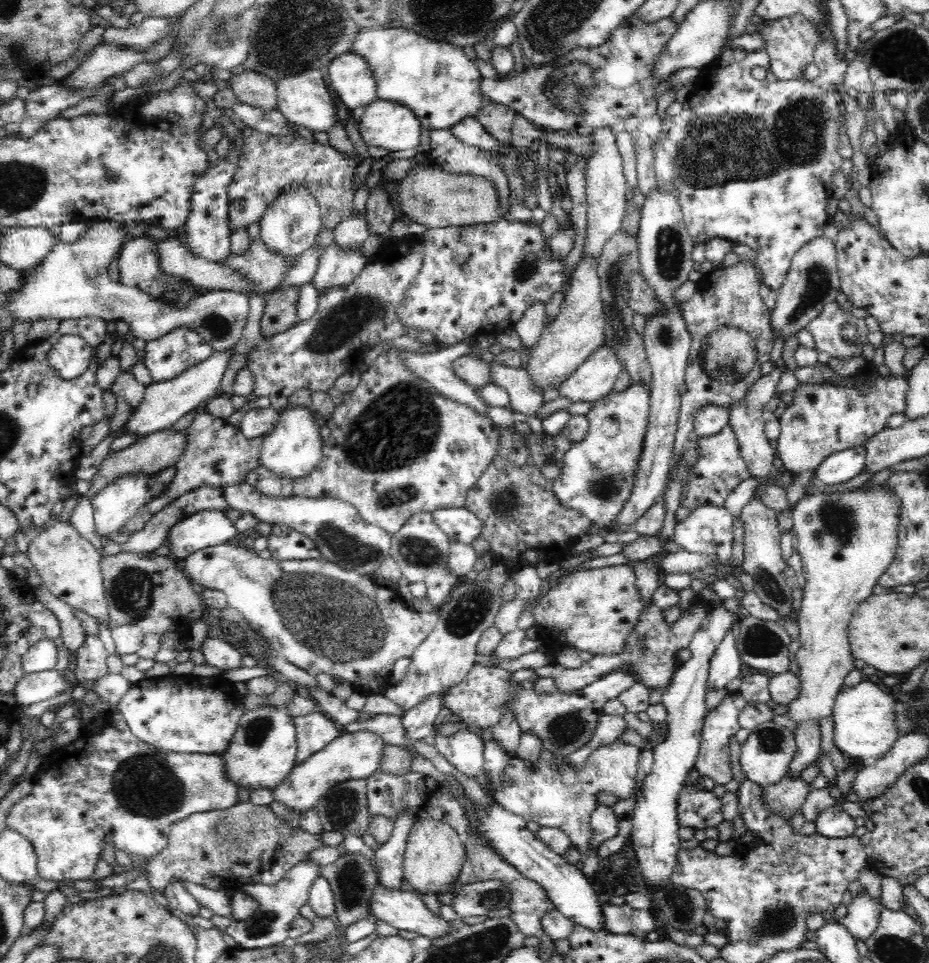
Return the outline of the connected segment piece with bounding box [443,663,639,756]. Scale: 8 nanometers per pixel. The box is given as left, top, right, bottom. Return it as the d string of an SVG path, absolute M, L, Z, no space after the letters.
M474 664L466 678L462 682L452 686L444 696L444 713L451 713L460 716L461 720L469 727L484 733L486 728L493 727L504 714L504 708L511 708L517 718L520 730L538 736L542 740L542 749L550 754L564 755L572 754L579 750L592 738L598 720L604 711L604 704L608 700L628 690L639 680L625 668L612 670L610 674L604 674L597 678L592 684L584 686L575 693L564 693L556 689L552 693L538 694L534 690L532 680L523 680L519 683L510 681L508 670L491 666Z

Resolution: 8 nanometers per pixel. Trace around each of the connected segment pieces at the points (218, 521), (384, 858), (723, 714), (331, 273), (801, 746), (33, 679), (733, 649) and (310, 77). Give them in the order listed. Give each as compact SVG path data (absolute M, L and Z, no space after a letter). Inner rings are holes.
M206 509L174 524L165 540L170 542L171 557L184 561L207 546L228 542L238 533L226 512Z
M401 810L396 821L393 822L391 838L375 850L375 861L379 872L378 880L384 889L403 889L405 845L415 822L416 819L414 819L414 815L410 815L410 810Z
M739 692L729 693L714 710L708 711L705 716L694 773L700 773L700 777L711 777L716 786L724 786L733 778L729 755L730 747L728 746L730 746L730 738L740 729L738 714L747 703L747 700Z
M332 243L320 250L318 271L314 275L312 284L317 292L328 292L328 288L348 286L367 265L360 248L344 249Z
M814 719L801 722L795 730L795 741L797 750L786 778L798 778L809 765L817 761L822 742L820 721Z
M52 669L32 674L25 673L18 680L12 694L16 696L17 704L31 705L55 697L62 690L66 692L73 689L74 684L62 675L62 671Z
M735 630L728 631L714 651L709 662L709 673L706 690L720 690L725 688L736 677L742 677L745 669L737 649Z
M320 69L302 70L299 74L285 75L276 82L276 106L284 116L298 126L311 131L326 132L336 126L336 120L344 121L345 111L334 106L334 98L324 82Z

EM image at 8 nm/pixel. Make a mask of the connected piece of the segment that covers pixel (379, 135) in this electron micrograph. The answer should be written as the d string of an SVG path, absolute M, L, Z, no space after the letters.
M376 99L365 106L358 122L361 140L390 152L411 150L420 142L420 119L410 108L396 102Z

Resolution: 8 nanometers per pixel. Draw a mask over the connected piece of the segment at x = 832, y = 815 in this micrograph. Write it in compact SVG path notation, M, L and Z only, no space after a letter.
M830 806L818 814L815 821L817 834L826 838L847 838L851 836L860 823L841 806Z

